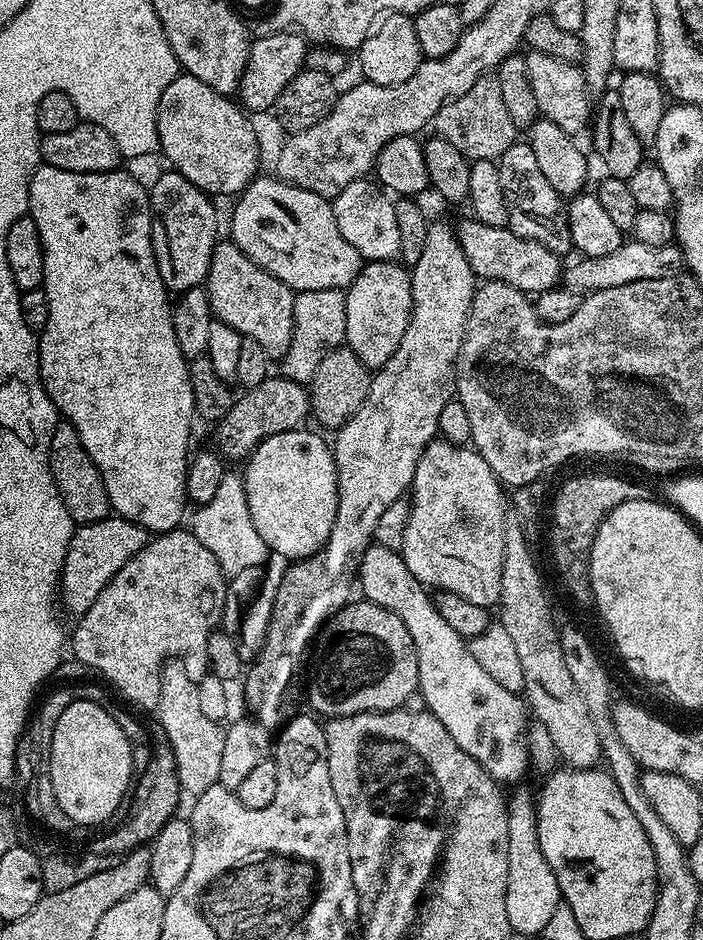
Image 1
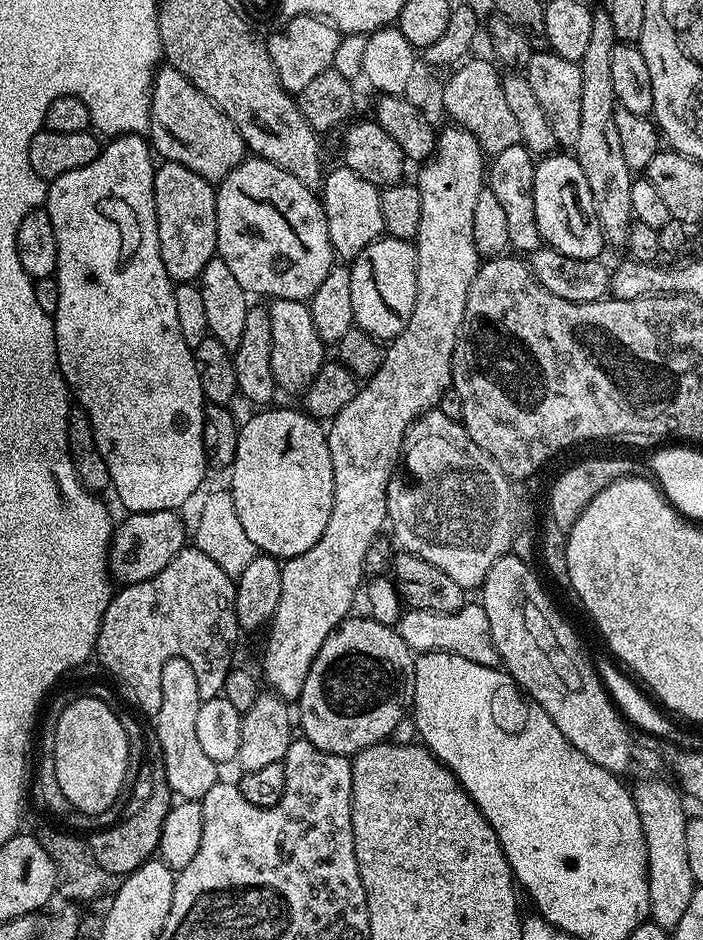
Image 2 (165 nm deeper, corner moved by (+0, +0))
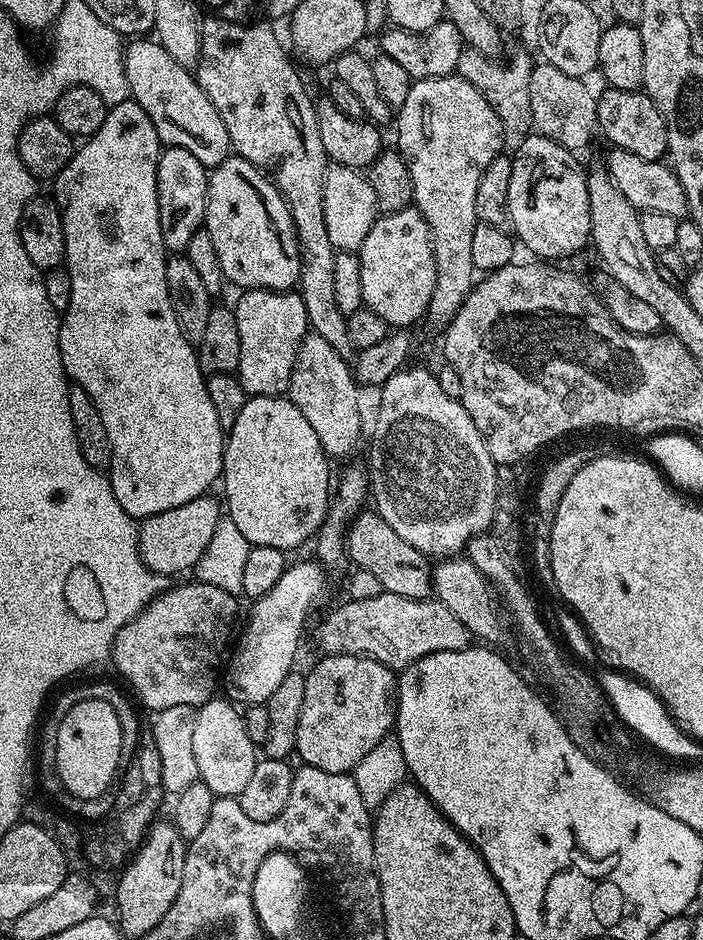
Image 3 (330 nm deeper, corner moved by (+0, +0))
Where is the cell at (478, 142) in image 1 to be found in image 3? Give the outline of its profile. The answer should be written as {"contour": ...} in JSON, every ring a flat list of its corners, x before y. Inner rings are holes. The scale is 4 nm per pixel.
{"contour":[[465,47,464,53,458,58,455,75,470,82,470,86,474,86,474,90,478,90,482,98,490,102,490,106,494,106,494,114,498,114,505,133,513,132,516,138,520,138,533,131,530,114,530,74,534,60,524,52,516,52,505,64,502,61,500,58,482,55,477,48]]}

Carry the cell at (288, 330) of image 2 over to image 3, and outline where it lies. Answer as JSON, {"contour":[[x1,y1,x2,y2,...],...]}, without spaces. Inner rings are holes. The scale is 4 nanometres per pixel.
{"contour":[[315,334,304,337,294,358,294,370,290,374,287,399,298,410,302,410,306,422,310,422,322,450,330,458,348,456,360,440,360,392,352,374,349,361,326,342,326,338]]}

